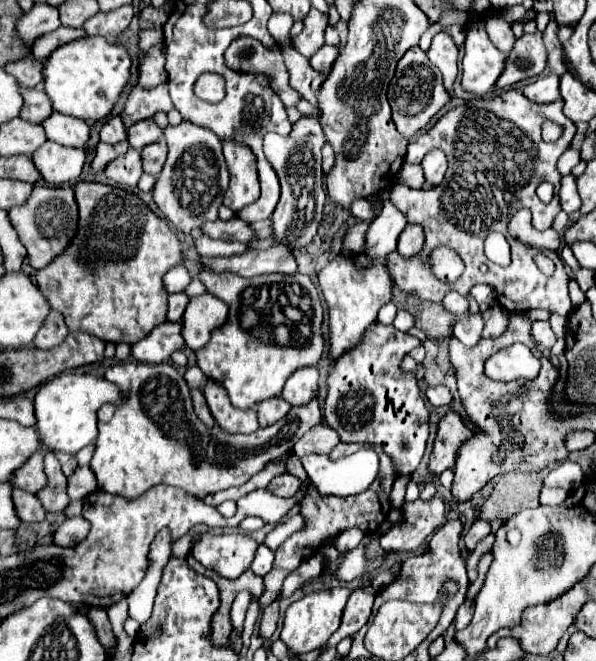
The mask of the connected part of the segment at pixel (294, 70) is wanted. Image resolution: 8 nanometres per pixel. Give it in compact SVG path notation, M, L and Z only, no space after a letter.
M284 47L282 55L290 73L290 87L294 87L306 101L316 105L316 91L324 83L326 75L314 71L308 59L304 55L298 55L298 51L294 51L292 47Z

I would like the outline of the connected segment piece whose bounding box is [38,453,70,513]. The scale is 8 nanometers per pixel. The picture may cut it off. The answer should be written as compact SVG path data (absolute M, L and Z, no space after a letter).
M46 453L44 471L48 475L48 487L38 493L38 499L42 501L46 511L52 511L52 513L64 511L64 507L70 503L70 497L66 493L66 477L52 453Z

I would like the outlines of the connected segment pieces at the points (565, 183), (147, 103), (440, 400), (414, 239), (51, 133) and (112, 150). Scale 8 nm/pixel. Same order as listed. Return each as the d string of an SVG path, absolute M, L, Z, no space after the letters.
M568 175L562 179L562 189L560 189L560 203L562 203L562 211L566 211L568 215L580 209L580 195L576 191L576 177Z
M162 83L154 89L148 89L148 91L134 87L126 101L122 119L124 119L126 127L130 127L140 119L152 117L156 111L170 111L170 109L172 109L172 101L170 101L166 83Z
M428 387L426 397L434 407L444 407L444 405L450 405L450 401L452 401L448 387Z
M408 223L404 227L404 231L398 237L398 253L402 257L412 257L416 253L420 253L424 245L424 231L422 227L418 227L416 223Z
M52 113L44 123L42 123L46 137L50 141L62 143L66 147L84 147L86 141L90 139L90 127L86 121L78 117L68 117L62 113Z
M100 143L98 149L96 149L96 157L92 161L92 169L94 173L100 173L104 171L104 167L114 161L116 157L122 157L126 153L126 143L118 143L118 145L106 145L106 143Z

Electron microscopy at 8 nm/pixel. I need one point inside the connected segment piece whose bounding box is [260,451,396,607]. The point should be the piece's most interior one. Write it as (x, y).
(326, 516)

